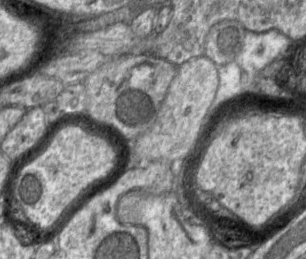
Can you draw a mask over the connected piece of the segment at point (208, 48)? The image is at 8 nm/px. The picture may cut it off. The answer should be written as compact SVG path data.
M222 20L214 24L205 38L204 55L217 66L231 62L239 52L246 29L237 20Z

